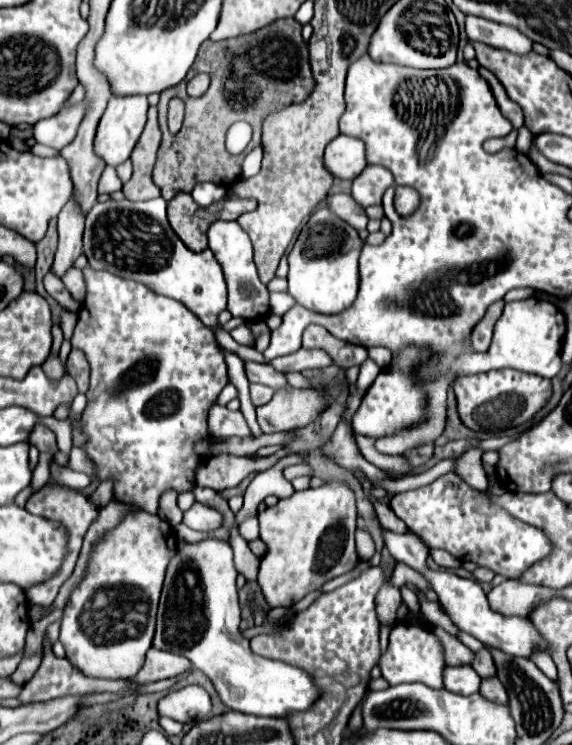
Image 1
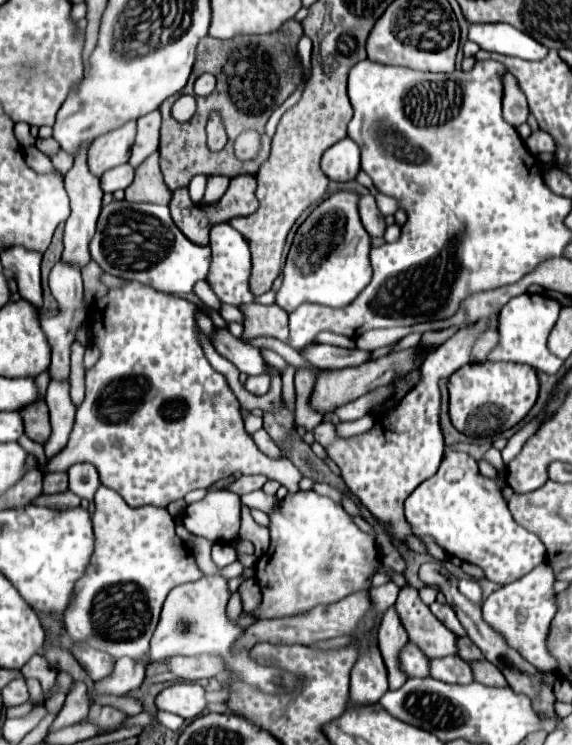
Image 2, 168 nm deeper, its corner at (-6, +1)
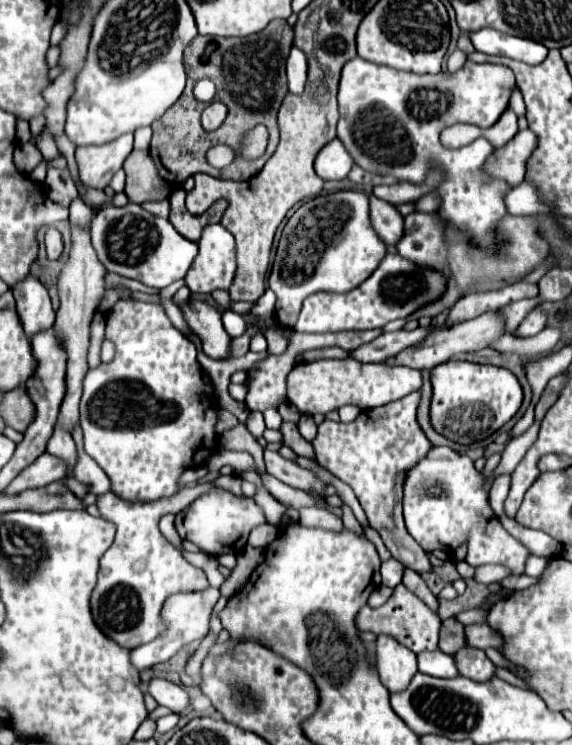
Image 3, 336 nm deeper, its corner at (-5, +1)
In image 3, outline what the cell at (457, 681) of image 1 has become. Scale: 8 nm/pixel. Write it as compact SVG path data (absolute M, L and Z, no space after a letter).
M441 650L437 652L421 652L417 656L419 662L419 672L429 674L435 678L457 678L459 670L455 664L455 658L449 654L443 654Z

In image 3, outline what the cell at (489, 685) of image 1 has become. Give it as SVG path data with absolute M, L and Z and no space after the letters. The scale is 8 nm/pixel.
M467 646L465 650L459 650L459 654L453 656L459 668L459 674L477 682L487 682L495 676L495 664L487 658L487 654L479 648Z

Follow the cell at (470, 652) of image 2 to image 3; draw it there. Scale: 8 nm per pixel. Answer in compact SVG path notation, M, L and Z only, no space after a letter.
M455 618L443 620L443 626L441 626L441 646L439 646L439 650L453 656L461 648L465 648L465 646L467 646L465 626L461 622L457 622Z

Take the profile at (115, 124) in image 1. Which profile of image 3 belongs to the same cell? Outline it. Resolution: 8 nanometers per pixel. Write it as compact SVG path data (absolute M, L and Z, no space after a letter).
M123 134L115 138L113 142L101 144L101 146L85 146L75 152L79 176L87 186L103 190L111 176L121 170L125 158L133 150L133 134Z

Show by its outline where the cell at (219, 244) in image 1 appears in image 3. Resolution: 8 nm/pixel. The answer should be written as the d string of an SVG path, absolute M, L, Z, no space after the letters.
M209 224L199 240L197 262L193 262L185 282L191 292L211 294L215 290L229 292L237 272L235 238L221 224Z

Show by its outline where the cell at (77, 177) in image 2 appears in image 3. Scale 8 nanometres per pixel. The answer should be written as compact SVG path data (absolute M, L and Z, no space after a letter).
M71 226L71 252L65 260L59 276L57 276L57 290L61 306L57 310L57 322L55 326L61 326L65 330L65 350L69 352L69 366L67 366L67 392L65 400L61 404L59 412L59 426L65 426L71 430L79 422L79 398L81 398L81 382L87 374L87 346L89 346L89 322L91 316L105 292L105 266L101 266L93 246L91 246L91 226Z

